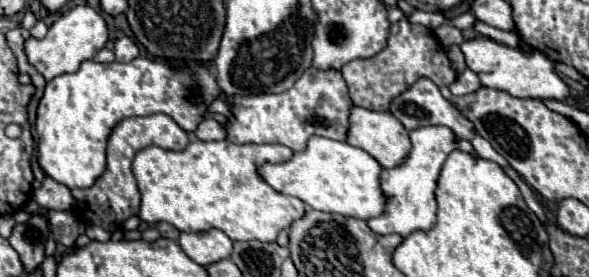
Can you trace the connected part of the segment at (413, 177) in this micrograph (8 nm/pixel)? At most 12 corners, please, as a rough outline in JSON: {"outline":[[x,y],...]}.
{"outline":[[447,126],[411,132],[405,164],[381,172],[389,196],[367,226],[409,236],[435,226],[435,184],[455,148]]}

